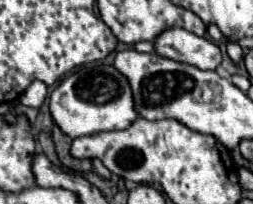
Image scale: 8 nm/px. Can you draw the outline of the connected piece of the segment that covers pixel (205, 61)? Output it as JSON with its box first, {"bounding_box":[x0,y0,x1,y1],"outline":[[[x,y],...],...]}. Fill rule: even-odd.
{"bounding_box":[155,27,221,69],"outline":[[[179,27],[167,29],[155,39],[155,53],[199,69],[215,69],[221,63],[221,49],[217,43]]]}

